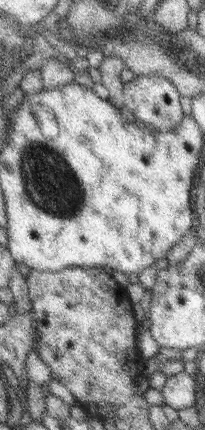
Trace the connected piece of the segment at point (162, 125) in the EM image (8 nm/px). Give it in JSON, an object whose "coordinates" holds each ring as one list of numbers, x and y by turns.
{"coordinates":[[137,75,133,80,123,82,122,96,122,111,125,115,130,119,139,120,154,133,174,130,183,117,178,91,171,82,161,77]]}

